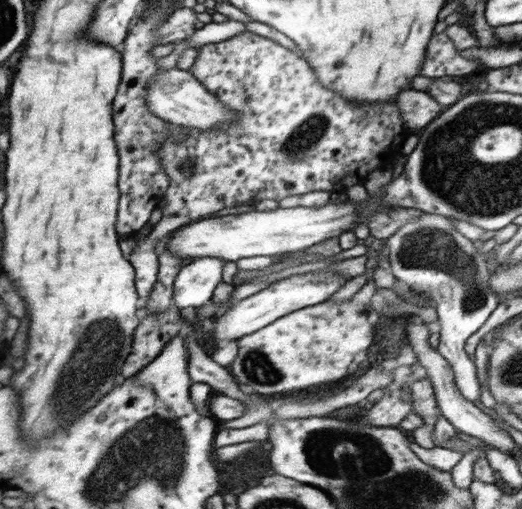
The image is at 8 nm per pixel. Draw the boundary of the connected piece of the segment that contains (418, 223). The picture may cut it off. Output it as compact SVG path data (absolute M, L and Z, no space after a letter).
M425 212L416 221L408 222L408 224L396 229L396 232L385 241L385 247L389 251L389 272L394 279L406 283L409 289L422 291L432 298L436 314L438 314L438 324L440 324L436 350L450 364L460 394L468 402L478 404L480 402L480 384L476 381L476 368L473 362L468 359L468 354L465 354L463 347L468 336L484 324L490 312L496 308L499 302L496 295L487 286L489 272L487 271L485 255L478 253L470 240L467 240L452 228L451 220L438 214Z

